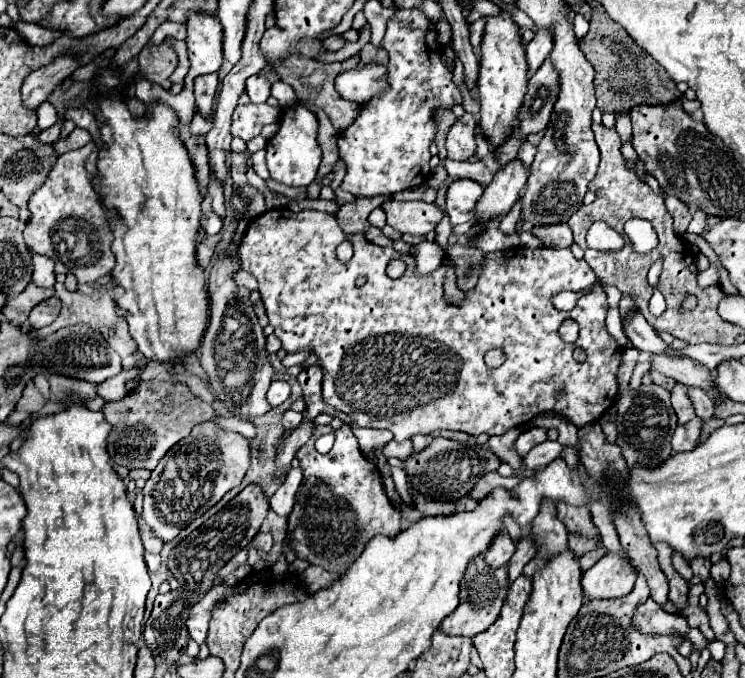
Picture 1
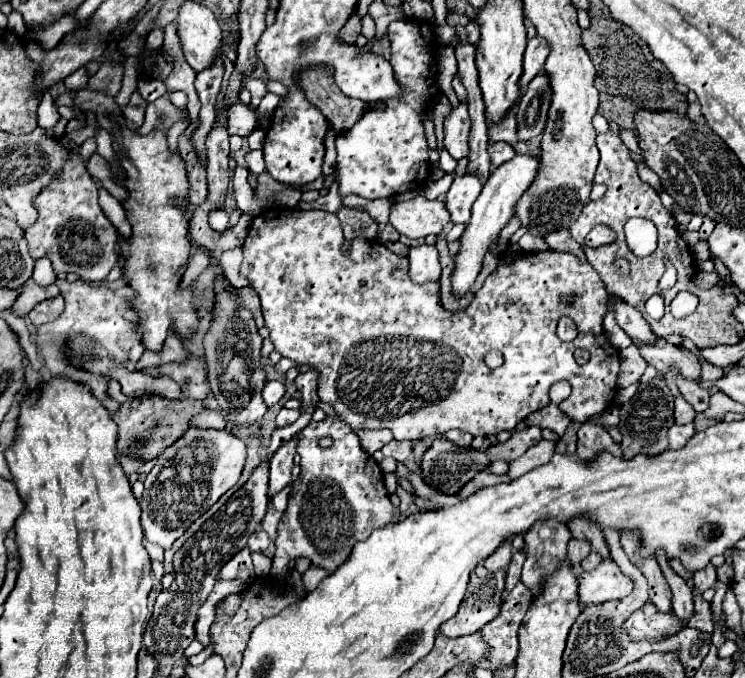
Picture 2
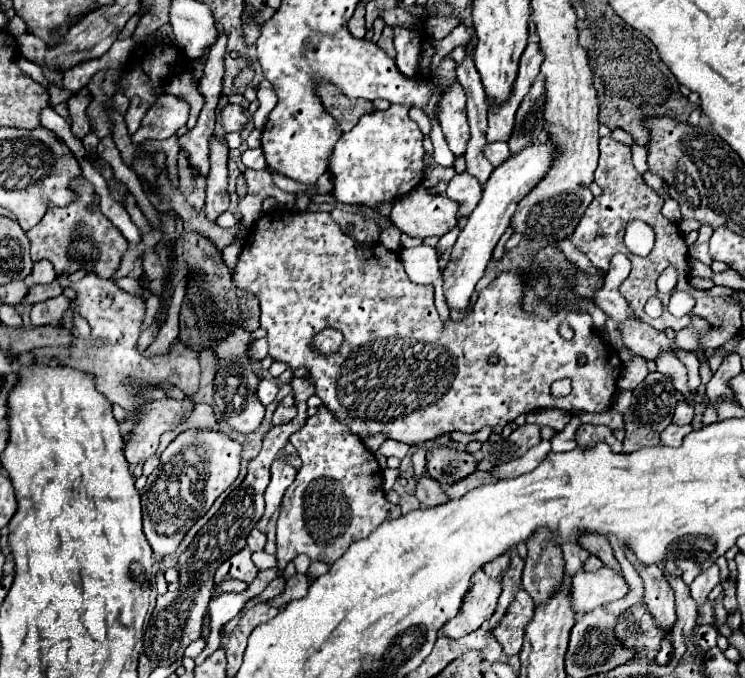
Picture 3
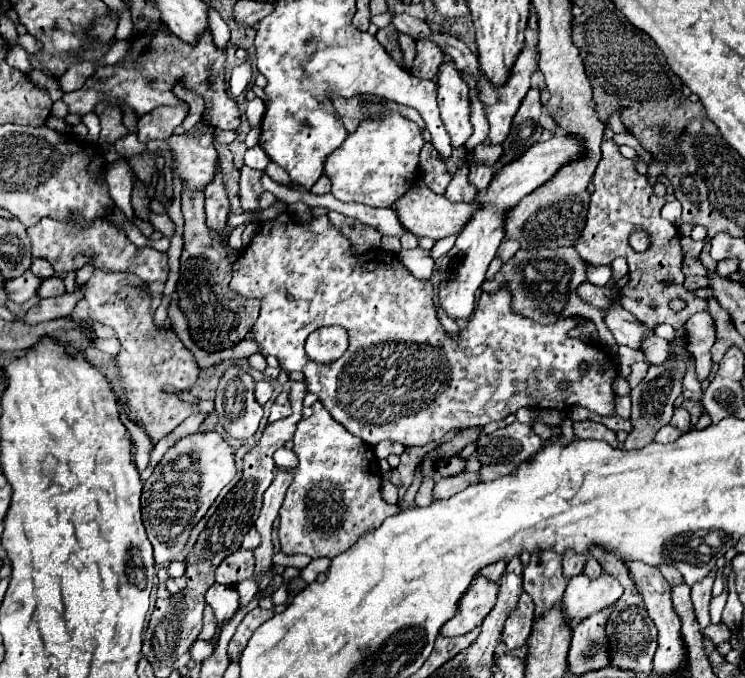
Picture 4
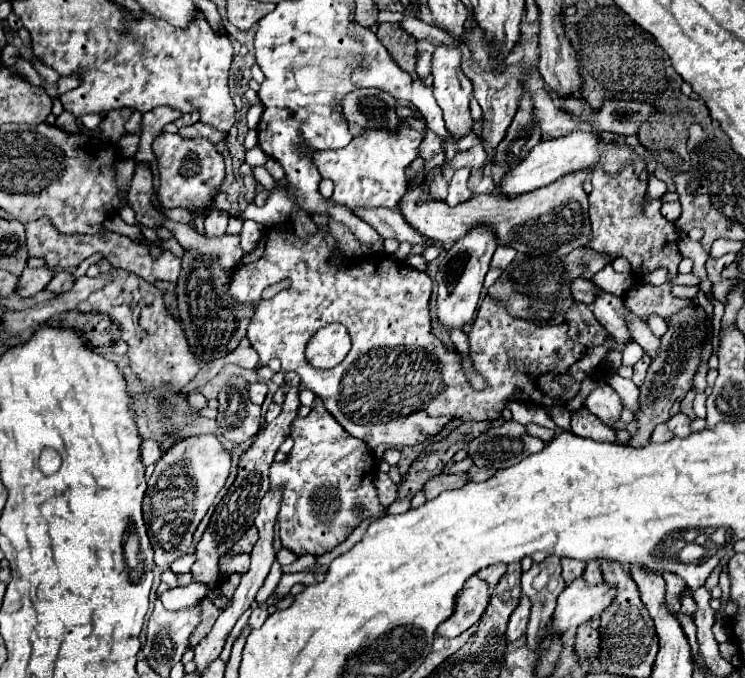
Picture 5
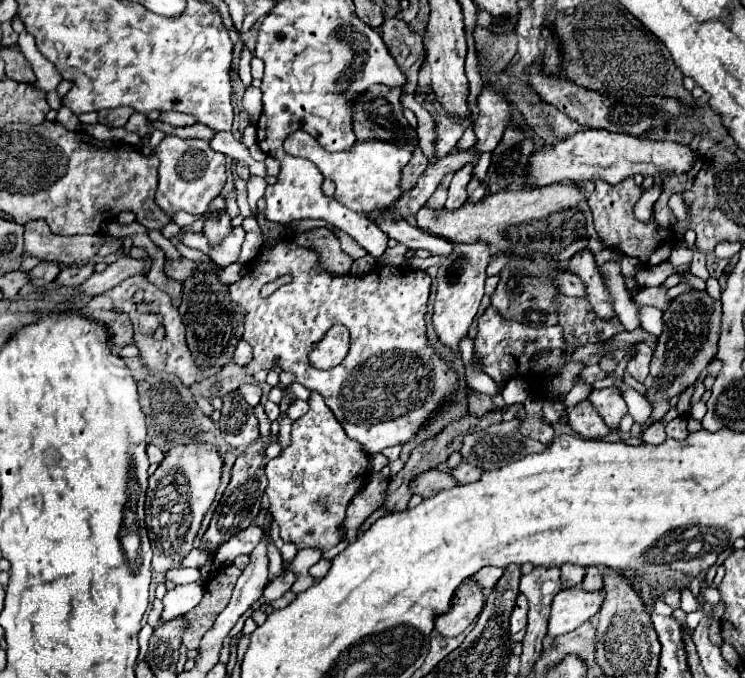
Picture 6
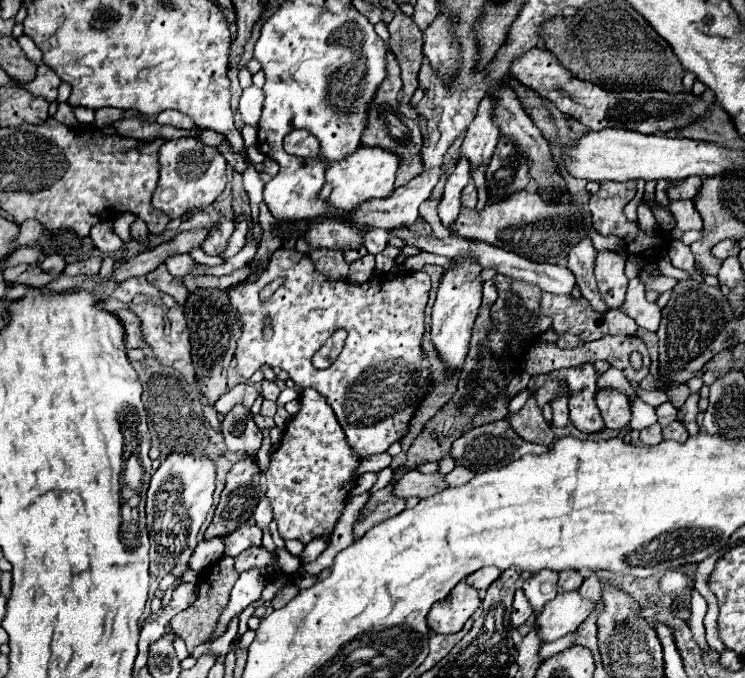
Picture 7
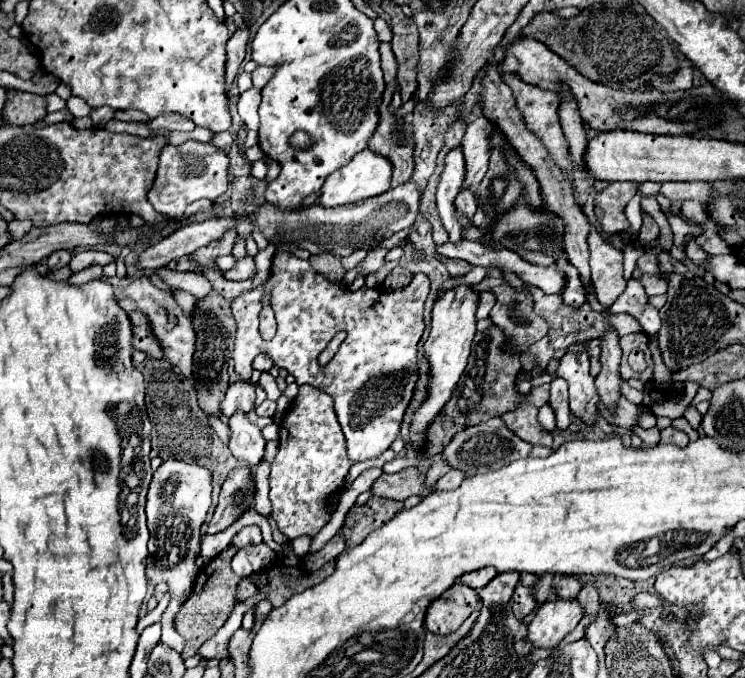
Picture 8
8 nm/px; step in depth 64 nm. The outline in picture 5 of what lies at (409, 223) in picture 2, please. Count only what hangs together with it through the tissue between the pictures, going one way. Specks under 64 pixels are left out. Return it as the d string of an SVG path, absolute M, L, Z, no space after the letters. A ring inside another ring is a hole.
M578 172L576 176L564 176L564 180L556 180L554 184L548 184L540 190L532 190L526 194L512 196L512 198L502 196L498 192L480 194L480 196L474 196L454 208L450 208L446 202L436 200L432 194L422 192L422 188L416 186L416 188L408 188L404 198L400 200L400 208L402 208L404 218L412 224L412 228L416 228L420 234L424 234L426 238L430 238L438 244L454 244L456 240L466 236L472 228L486 226L486 228L492 228L492 232L496 232L498 244L512 246L522 256L554 256L554 258L558 258L558 256L566 256L574 248L584 248L592 240L592 226L590 226L590 218L588 218L588 194L582 188L586 176L588 176L588 172Z

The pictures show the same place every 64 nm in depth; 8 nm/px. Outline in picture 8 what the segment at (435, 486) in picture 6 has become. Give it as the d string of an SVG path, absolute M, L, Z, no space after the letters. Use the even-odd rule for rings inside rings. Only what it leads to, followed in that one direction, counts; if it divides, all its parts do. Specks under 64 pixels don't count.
M406 468L398 474L382 474L370 488L374 496L384 496L392 500L406 500L408 496L428 496L434 488L424 488L424 474L416 468Z

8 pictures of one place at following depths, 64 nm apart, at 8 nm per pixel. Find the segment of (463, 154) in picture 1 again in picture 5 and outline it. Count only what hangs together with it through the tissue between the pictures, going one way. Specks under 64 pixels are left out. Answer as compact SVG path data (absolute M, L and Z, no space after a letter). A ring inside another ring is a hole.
M440 44L440 46L436 46L436 50L432 54L432 78L434 78L432 92L434 92L438 106L444 110L444 122L446 122L448 132L452 132L458 138L468 134L472 130L472 124L474 124L470 118L470 108L468 108L468 102L472 96L472 82L464 76L460 62L462 62L460 46Z

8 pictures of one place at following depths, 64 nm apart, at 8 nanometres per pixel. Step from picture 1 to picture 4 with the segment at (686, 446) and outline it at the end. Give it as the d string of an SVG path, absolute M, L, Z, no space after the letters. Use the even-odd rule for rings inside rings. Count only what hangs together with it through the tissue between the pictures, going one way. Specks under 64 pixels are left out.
M666 424L666 426L662 426L658 432L656 432L656 442L660 442L660 444L670 444L670 442L674 442L676 438L680 436L680 432L676 430L676 428L672 428L670 424Z

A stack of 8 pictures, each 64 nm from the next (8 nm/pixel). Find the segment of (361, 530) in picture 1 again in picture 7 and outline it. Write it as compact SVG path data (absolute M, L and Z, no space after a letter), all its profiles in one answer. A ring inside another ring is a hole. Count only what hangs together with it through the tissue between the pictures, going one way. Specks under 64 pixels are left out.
M306 388L306 390L302 390L298 402L300 402L300 410L286 424L282 442L280 442L278 450L270 456L270 470L266 472L266 480L268 480L266 496L274 508L274 520L278 524L280 536L284 540L296 538L296 540L302 540L304 544L308 544L312 538L330 534L332 528L336 526L342 506L344 506L344 498L356 484L354 470L360 464L360 460L352 454L352 448L346 442L346 436L332 412L328 400L324 396L320 396L320 392Z

